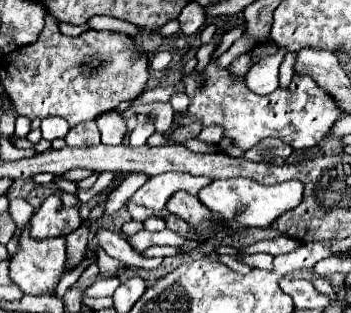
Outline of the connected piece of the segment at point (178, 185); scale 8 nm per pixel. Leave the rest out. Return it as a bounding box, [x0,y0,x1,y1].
[129,173,211,211]

